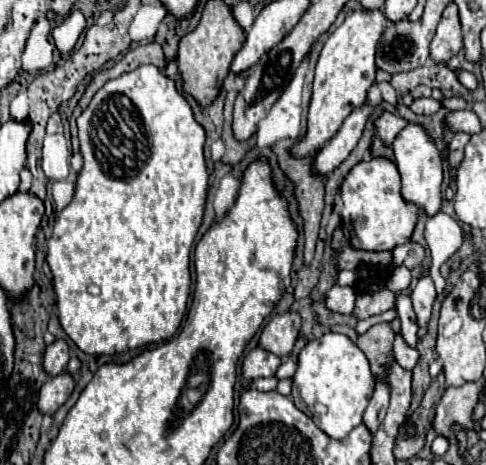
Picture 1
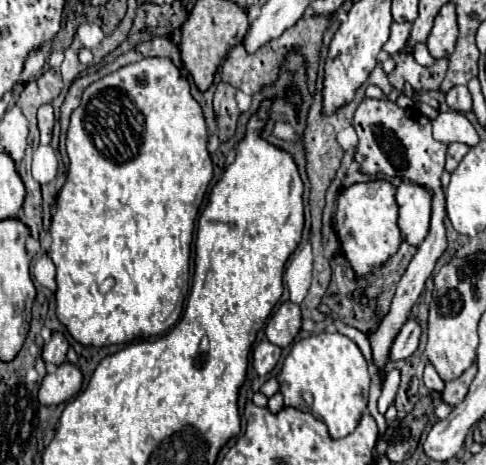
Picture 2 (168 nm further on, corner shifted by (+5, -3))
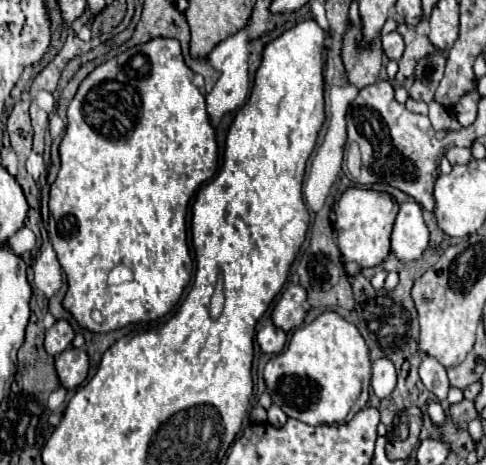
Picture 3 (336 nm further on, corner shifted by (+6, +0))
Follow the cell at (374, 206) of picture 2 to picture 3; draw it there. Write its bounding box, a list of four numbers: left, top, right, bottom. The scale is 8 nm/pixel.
[336,187,398,267]

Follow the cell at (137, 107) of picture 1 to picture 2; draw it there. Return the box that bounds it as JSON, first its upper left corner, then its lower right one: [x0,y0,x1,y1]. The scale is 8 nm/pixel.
[49,58,213,346]

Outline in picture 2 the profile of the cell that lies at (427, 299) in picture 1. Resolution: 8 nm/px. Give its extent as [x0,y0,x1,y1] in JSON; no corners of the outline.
[391,316,421,360]

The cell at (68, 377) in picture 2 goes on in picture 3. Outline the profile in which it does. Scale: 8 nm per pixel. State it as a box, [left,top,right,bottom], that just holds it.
[56,347,88,389]

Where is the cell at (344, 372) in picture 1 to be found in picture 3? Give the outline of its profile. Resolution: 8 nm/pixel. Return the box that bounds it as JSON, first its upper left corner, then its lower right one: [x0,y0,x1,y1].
[264,311,368,425]

